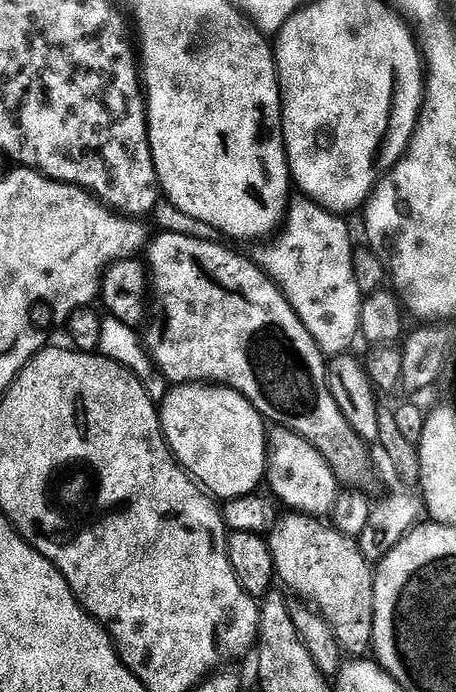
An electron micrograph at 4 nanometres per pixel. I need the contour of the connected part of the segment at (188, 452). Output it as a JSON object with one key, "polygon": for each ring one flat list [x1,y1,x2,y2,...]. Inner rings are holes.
{"polygon":[[207,382,177,384,169,387,158,407,168,449,176,455,176,461,184,471,217,501,225,502,253,495,257,491,256,487,265,483,268,471,266,421,242,394,238,394,233,388]]}

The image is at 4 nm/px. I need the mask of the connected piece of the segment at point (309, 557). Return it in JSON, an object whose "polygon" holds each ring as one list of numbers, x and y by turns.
{"polygon":[[288,510,280,521,271,525,266,539,270,546,270,554,274,558,274,566,279,583,298,592,305,601,311,602,318,609,324,621,332,627,336,640,345,653,360,658,364,651,372,648,372,631,374,630,374,568,365,560,357,541,347,538,341,531,328,530,315,515]]}

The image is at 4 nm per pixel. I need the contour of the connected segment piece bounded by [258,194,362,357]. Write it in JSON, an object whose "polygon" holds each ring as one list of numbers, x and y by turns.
{"polygon":[[293,195,279,233,280,241,258,257,260,267,283,292,320,351,329,357,347,353,360,336,362,293,358,282,354,282,354,243,340,220,343,219,339,215,325,211,308,197]]}

